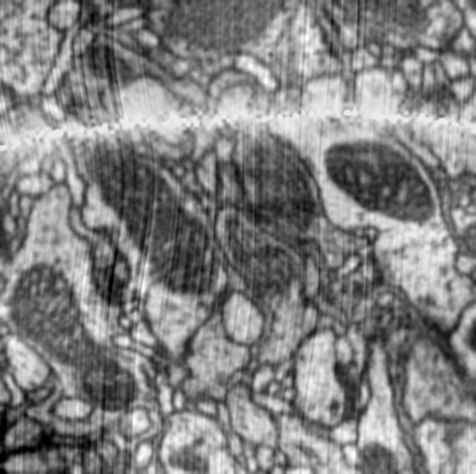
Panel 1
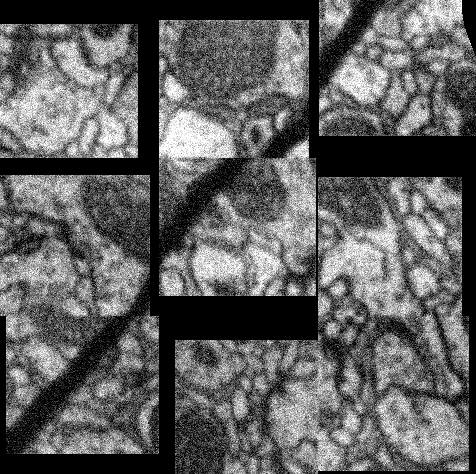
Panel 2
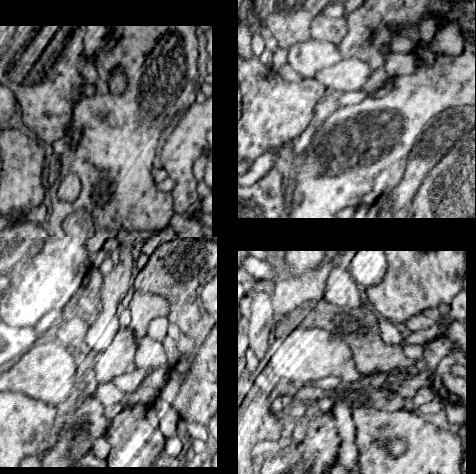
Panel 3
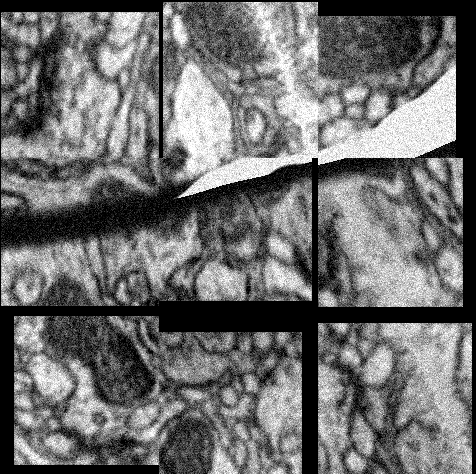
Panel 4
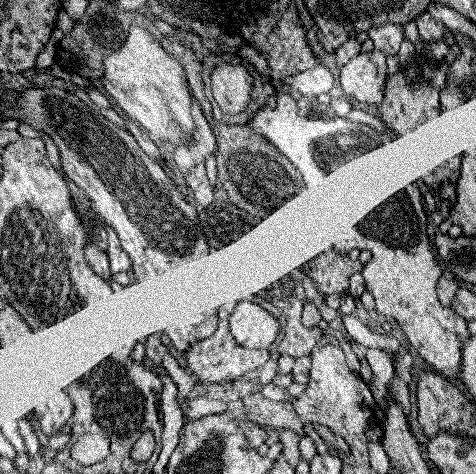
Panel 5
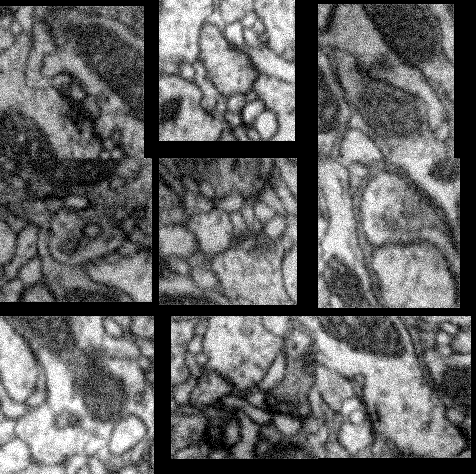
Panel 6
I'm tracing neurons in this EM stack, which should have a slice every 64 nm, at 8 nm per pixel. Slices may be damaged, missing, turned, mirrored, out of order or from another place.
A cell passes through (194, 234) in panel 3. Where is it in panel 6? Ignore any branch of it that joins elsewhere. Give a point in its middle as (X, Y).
(14, 458)

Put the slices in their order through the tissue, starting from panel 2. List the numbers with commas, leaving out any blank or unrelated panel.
2, 4, 5, 1, 6, 3

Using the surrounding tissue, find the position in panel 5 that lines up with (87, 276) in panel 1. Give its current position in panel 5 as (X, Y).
(75, 222)

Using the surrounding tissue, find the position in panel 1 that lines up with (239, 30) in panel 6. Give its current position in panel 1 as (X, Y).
(269, 381)

